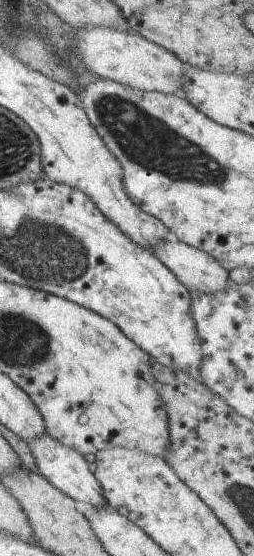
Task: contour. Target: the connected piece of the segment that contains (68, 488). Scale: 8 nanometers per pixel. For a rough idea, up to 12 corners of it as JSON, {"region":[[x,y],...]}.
{"region":[[50,435],[27,443],[40,475],[74,501],[108,505],[85,456]]}

